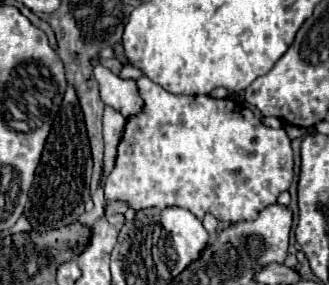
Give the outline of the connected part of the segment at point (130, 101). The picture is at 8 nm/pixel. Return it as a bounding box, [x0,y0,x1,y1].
[92,60,142,118]

